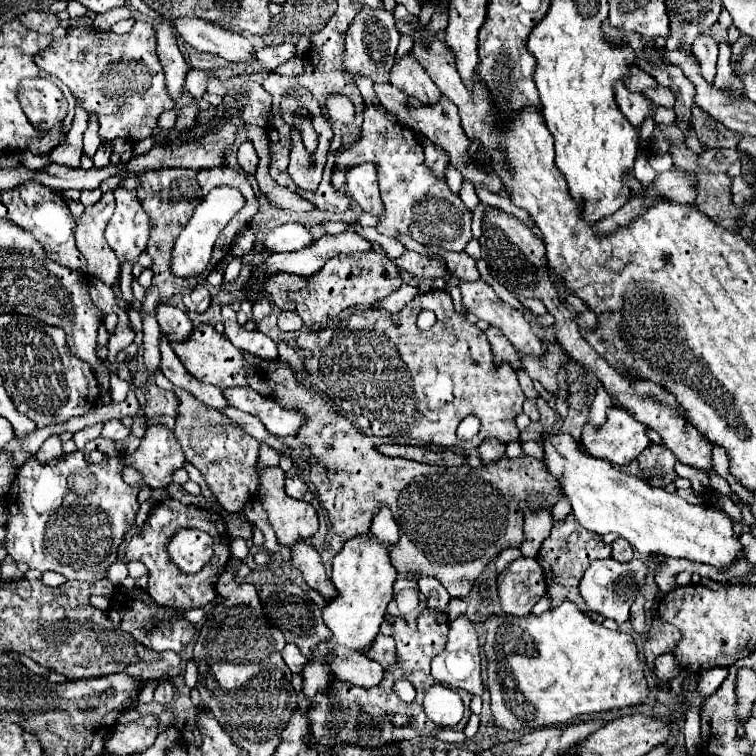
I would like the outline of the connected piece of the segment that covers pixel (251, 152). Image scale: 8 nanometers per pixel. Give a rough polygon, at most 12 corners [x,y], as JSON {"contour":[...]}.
{"contour":[[250,142],[240,144],[238,164],[256,174],[258,154]]}

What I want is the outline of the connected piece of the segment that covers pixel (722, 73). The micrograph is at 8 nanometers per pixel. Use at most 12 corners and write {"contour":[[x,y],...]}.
{"contour":[[720,44],[716,88],[742,92],[730,68],[730,44]]}

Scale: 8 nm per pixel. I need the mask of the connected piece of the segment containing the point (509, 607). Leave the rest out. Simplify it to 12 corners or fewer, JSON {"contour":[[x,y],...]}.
{"contour":[[534,558],[498,576],[504,614],[526,616],[544,594]]}

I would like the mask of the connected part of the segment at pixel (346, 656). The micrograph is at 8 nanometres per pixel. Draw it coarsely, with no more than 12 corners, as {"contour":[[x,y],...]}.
{"contour":[[342,646],[330,654],[340,680],[372,688],[384,678],[378,662]]}

